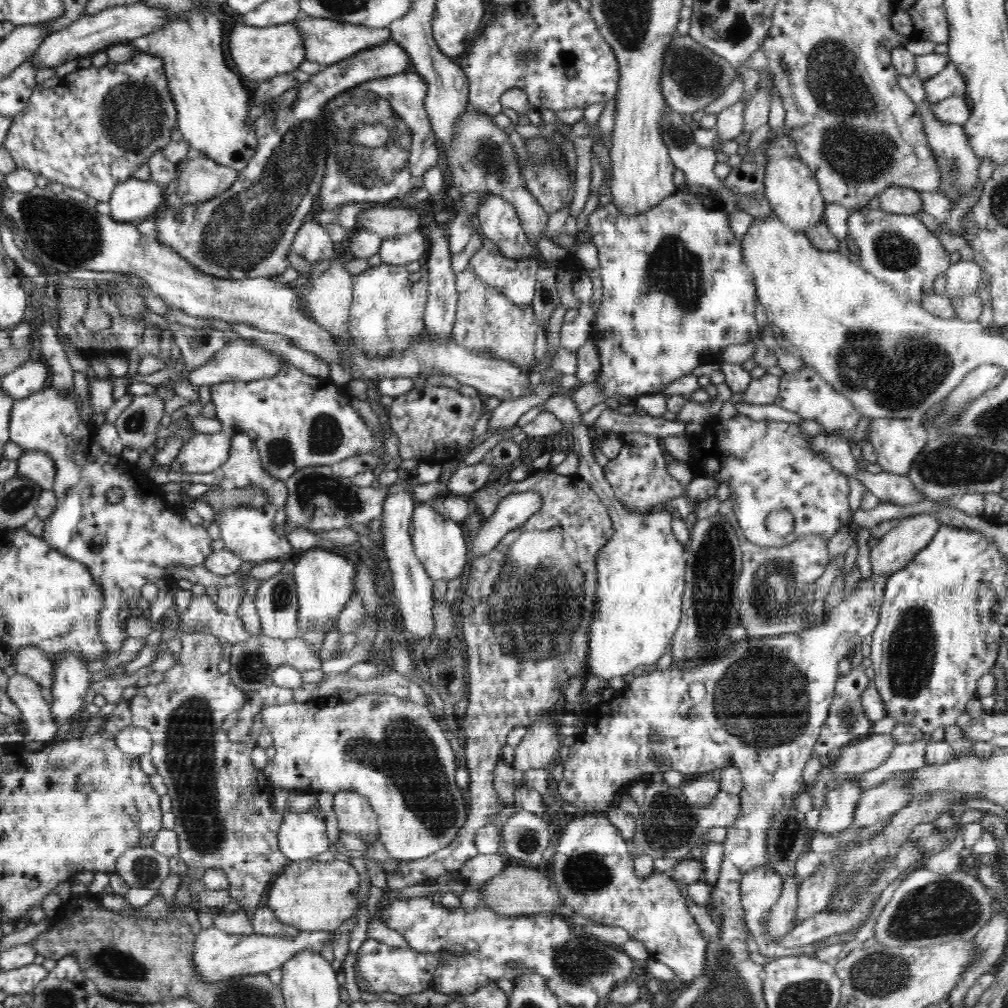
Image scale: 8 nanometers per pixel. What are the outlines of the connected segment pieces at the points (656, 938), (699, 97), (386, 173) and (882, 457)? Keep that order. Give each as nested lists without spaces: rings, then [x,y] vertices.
[[[606,812],[587,813],[583,814],[582,816],[576,816],[574,819],[568,822],[563,830],[560,831],[563,832],[558,834],[558,846],[555,850],[555,854],[553,855],[554,862],[551,868],[553,876],[552,879],[554,879],[554,883],[556,883],[558,891],[560,891],[562,904],[570,905],[570,907],[572,907],[572,909],[574,909],[574,911],[576,911],[578,914],[594,920],[594,922],[597,922],[597,924],[620,926],[626,929],[626,931],[630,933],[630,937],[632,937],[632,939],[636,939],[645,945],[645,948],[649,953],[648,956],[656,958],[656,960],[667,964],[670,968],[672,968],[676,976],[679,976],[680,979],[691,982],[692,980],[698,978],[698,976],[702,976],[702,974],[704,974],[704,968],[706,968],[706,946],[708,941],[704,940],[702,937],[702,931],[700,930],[700,927],[698,927],[696,920],[692,915],[690,915],[690,913],[688,913],[688,906],[686,905],[686,900],[680,893],[680,886],[674,879],[670,877],[670,873],[664,873],[656,870],[652,876],[646,876],[646,878],[642,878],[634,873],[633,859],[630,858],[628,849],[626,848],[627,841],[621,836],[621,833],[615,824],[608,819]]]
[[[674,32],[674,38],[664,54],[660,87],[667,106],[673,112],[693,114],[722,96],[737,76],[737,70],[725,58],[702,46],[689,34],[682,36]]]
[[[414,71],[375,79],[336,96],[326,108],[328,121],[326,174],[320,184],[316,211],[340,212],[354,203],[386,203],[406,199],[416,188],[423,187],[423,176],[432,166],[440,165],[440,149],[424,104],[426,82]]]
[[[875,418],[866,428],[882,470],[906,475],[912,462],[926,446],[931,434],[912,419]]]

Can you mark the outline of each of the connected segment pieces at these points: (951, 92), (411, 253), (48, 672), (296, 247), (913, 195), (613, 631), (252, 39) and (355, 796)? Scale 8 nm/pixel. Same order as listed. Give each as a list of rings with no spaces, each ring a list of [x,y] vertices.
[[[952,61],[940,74],[924,81],[924,89],[931,105],[946,100],[948,96],[962,96],[966,91],[966,80]]]
[[[418,228],[411,233],[383,239],[379,249],[382,263],[390,265],[408,265],[418,260],[428,248],[428,239]]]
[[[24,646],[14,652],[12,664],[17,673],[30,676],[41,687],[53,686],[54,665],[52,659],[43,650]]]
[[[309,218],[304,224],[300,225],[291,250],[313,264],[330,259],[336,247],[332,243],[326,228],[315,222],[313,218]]]
[[[890,187],[878,195],[880,200],[880,210],[886,213],[902,214],[910,216],[919,216],[917,213],[924,211],[922,207],[922,198],[919,191],[908,187]]]
[[[573,396],[550,397],[548,400],[546,400],[546,402],[544,402],[544,404],[534,406],[534,408],[528,410],[526,414],[522,414],[522,416],[520,416],[520,418],[518,419],[518,422],[516,422],[516,425],[523,428],[524,425],[534,420],[534,418],[537,415],[543,412],[554,413],[558,417],[558,420],[561,420],[564,423],[569,423],[572,426],[572,431],[570,431],[571,444],[574,446],[576,450],[576,455],[578,455],[579,464],[576,474],[578,474],[578,476],[580,476],[580,478],[583,481],[586,481],[590,485],[590,487],[592,487],[592,490],[594,490],[594,492],[599,496],[599,499],[602,501],[602,504],[604,504],[604,506],[608,509],[609,515],[611,516],[613,522],[613,535],[610,537],[610,540],[608,540],[608,543],[602,549],[600,549],[600,552],[598,552],[598,556],[596,556],[596,571],[598,571],[598,612],[596,616],[594,616],[591,628],[589,629],[589,655],[587,656],[587,664],[590,666],[592,672],[601,677],[605,682],[607,682],[609,679],[614,678],[614,676],[625,676],[632,672],[637,674],[642,670],[654,667],[657,660],[660,660],[660,657],[666,652],[666,647],[668,646],[668,644],[670,644],[670,641],[673,640],[674,634],[677,632],[678,626],[680,626],[681,607],[683,604],[683,593],[685,590],[685,556],[687,552],[687,546],[683,546],[676,539],[674,533],[672,533],[672,529],[670,527],[670,524],[672,524],[671,511],[668,511],[665,508],[659,508],[653,510],[652,512],[648,512],[647,514],[643,514],[641,516],[638,514],[628,512],[622,505],[622,503],[616,498],[614,489],[611,487],[611,484],[605,479],[603,468],[600,467],[596,463],[596,461],[594,461],[594,456],[592,452],[592,446],[594,444],[594,441],[592,441],[590,439],[590,436],[588,435],[589,426],[584,425],[584,423],[582,423],[582,412],[578,410],[578,407],[575,405],[575,402],[573,402]]]
[[[246,23],[236,24],[230,34],[230,56],[236,66],[236,72],[247,83],[263,82],[272,76],[292,73],[306,60],[304,37],[300,35],[298,27],[292,23],[275,24],[258,28],[246,26]]]
[[[356,791],[336,792],[333,809],[340,831],[358,836],[366,845],[379,840],[378,815],[364,795]]]

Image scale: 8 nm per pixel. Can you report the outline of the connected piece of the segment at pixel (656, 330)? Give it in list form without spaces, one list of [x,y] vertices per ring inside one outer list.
[[[689,192],[672,193],[662,200],[656,208],[652,208],[646,214],[638,216],[625,216],[612,203],[602,208],[597,208],[588,218],[588,224],[582,232],[590,232],[590,242],[598,249],[600,278],[602,279],[602,298],[596,312],[596,322],[592,326],[592,336],[599,351],[600,376],[594,383],[600,385],[604,395],[618,401],[621,396],[635,399],[640,395],[649,393],[662,393],[666,386],[682,376],[692,375],[692,370],[700,366],[704,356],[723,352],[731,344],[744,344],[745,342],[759,341],[759,328],[754,317],[756,310],[757,288],[755,278],[748,265],[744,262],[741,251],[741,241],[736,239],[730,228],[729,214],[725,212],[720,200],[715,197],[698,197]]]

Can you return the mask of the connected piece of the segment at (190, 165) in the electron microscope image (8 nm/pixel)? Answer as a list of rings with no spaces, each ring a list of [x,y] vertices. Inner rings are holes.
[[[190,150],[187,165],[178,172],[176,192],[184,204],[207,202],[238,180],[237,170],[198,153]]]

